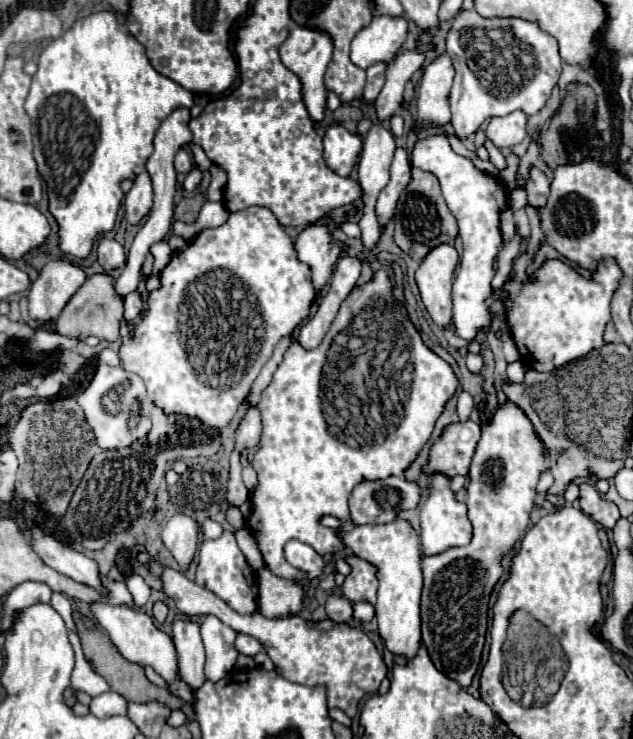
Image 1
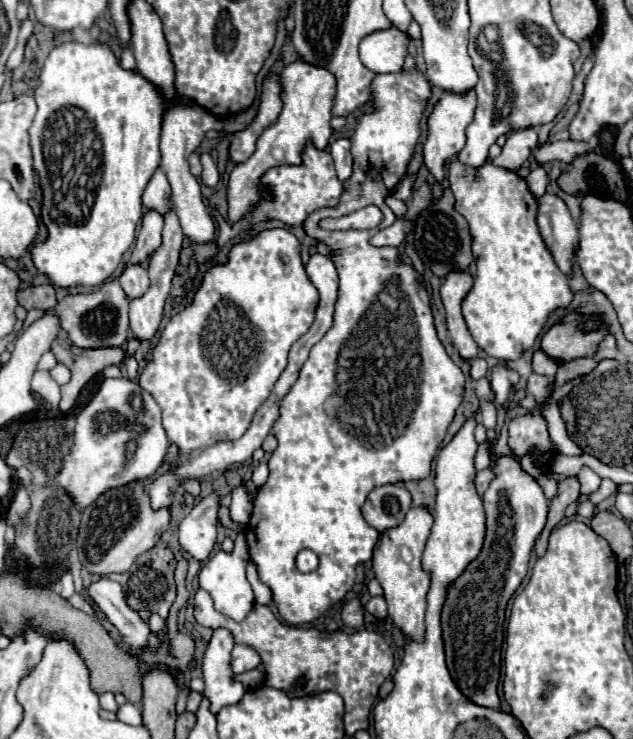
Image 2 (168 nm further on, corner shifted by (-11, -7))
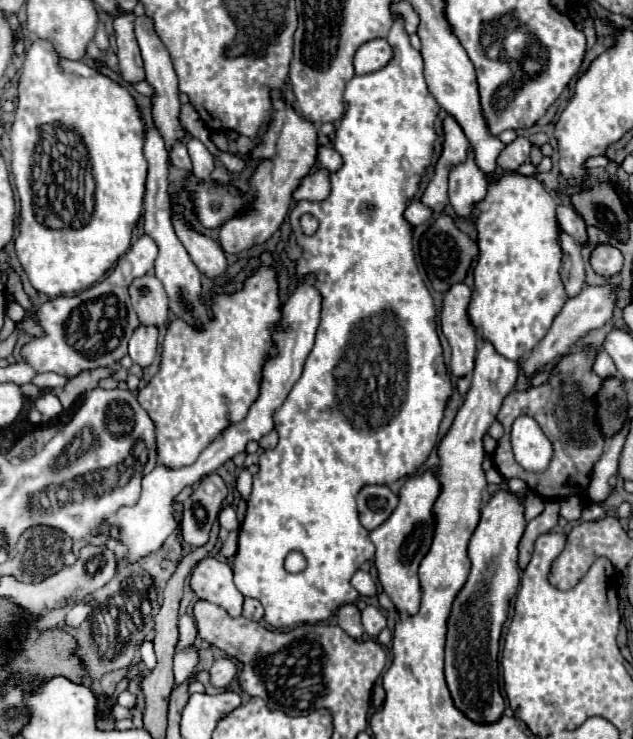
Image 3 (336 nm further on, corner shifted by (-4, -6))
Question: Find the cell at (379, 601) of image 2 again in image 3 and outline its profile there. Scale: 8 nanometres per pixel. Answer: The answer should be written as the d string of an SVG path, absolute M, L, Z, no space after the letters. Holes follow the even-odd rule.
M367 606L361 612L361 616L363 616L363 628L371 638L375 638L385 628L385 616L383 616L383 612L379 608Z

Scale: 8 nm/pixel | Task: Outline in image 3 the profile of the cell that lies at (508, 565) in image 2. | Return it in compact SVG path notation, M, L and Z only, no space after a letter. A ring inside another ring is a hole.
M499 488L481 508L479 526L469 542L471 572L459 590L449 620L445 642L445 680L455 706L475 722L493 722L503 714L505 702L499 692L499 636L511 596L519 588L519 542L525 532L525 500L519 494Z

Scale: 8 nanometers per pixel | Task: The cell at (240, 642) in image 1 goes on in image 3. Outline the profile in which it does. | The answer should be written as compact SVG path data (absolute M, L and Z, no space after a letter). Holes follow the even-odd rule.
M219 658L219 660L215 660L209 674L211 674L213 686L227 686L237 674L237 664L231 658Z

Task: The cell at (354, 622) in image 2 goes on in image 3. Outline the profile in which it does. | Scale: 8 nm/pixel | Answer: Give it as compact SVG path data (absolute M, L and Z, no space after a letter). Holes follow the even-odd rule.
M343 604L337 610L339 626L351 636L351 638L363 638L363 624L361 624L361 612L355 604Z

